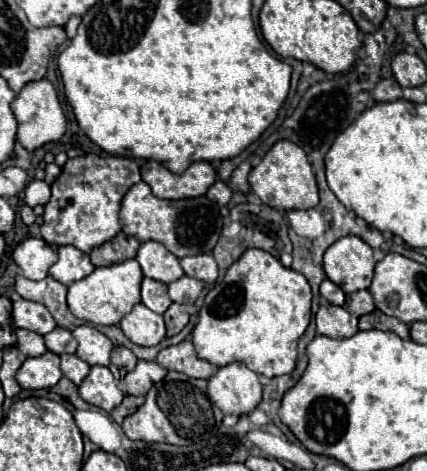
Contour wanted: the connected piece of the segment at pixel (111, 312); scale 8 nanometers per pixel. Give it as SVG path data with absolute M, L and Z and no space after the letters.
M128 259L110 267L98 267L94 273L68 287L68 307L78 319L90 321L94 325L118 325L122 317L140 303L142 277L144 275L136 259Z

